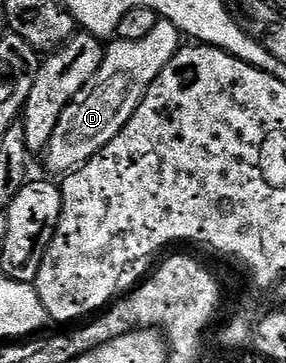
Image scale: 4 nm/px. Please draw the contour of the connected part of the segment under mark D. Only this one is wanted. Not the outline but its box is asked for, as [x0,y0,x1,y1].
[45,18,181,174]

